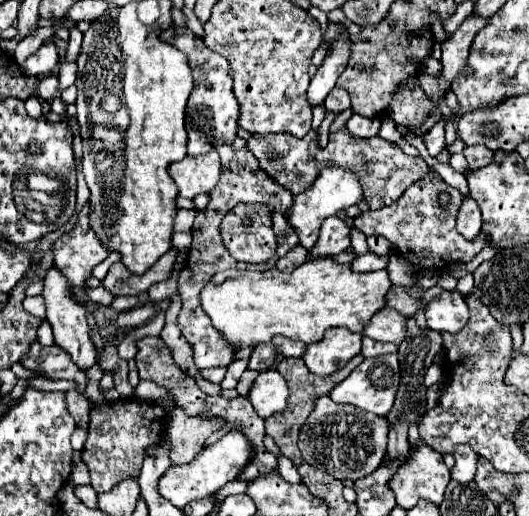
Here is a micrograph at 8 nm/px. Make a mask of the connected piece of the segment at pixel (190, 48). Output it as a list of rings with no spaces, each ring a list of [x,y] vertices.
[[[171,27],[165,33],[161,33],[163,41],[169,41],[179,51],[183,51],[189,57],[189,65],[193,69],[195,89],[187,103],[187,121],[189,121],[189,143],[187,153],[199,155],[215,149],[217,145],[231,145],[231,141],[237,135],[237,117],[239,117],[239,103],[231,89],[231,67],[229,61],[215,51],[211,51],[203,39],[195,37],[193,31],[185,27]]]

